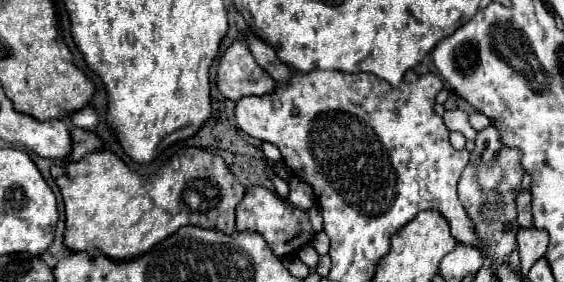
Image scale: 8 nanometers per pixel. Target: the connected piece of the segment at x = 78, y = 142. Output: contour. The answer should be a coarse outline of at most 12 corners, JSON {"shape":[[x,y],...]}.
{"shape":[[71,128],[73,150],[69,160],[103,148],[95,132]]}

